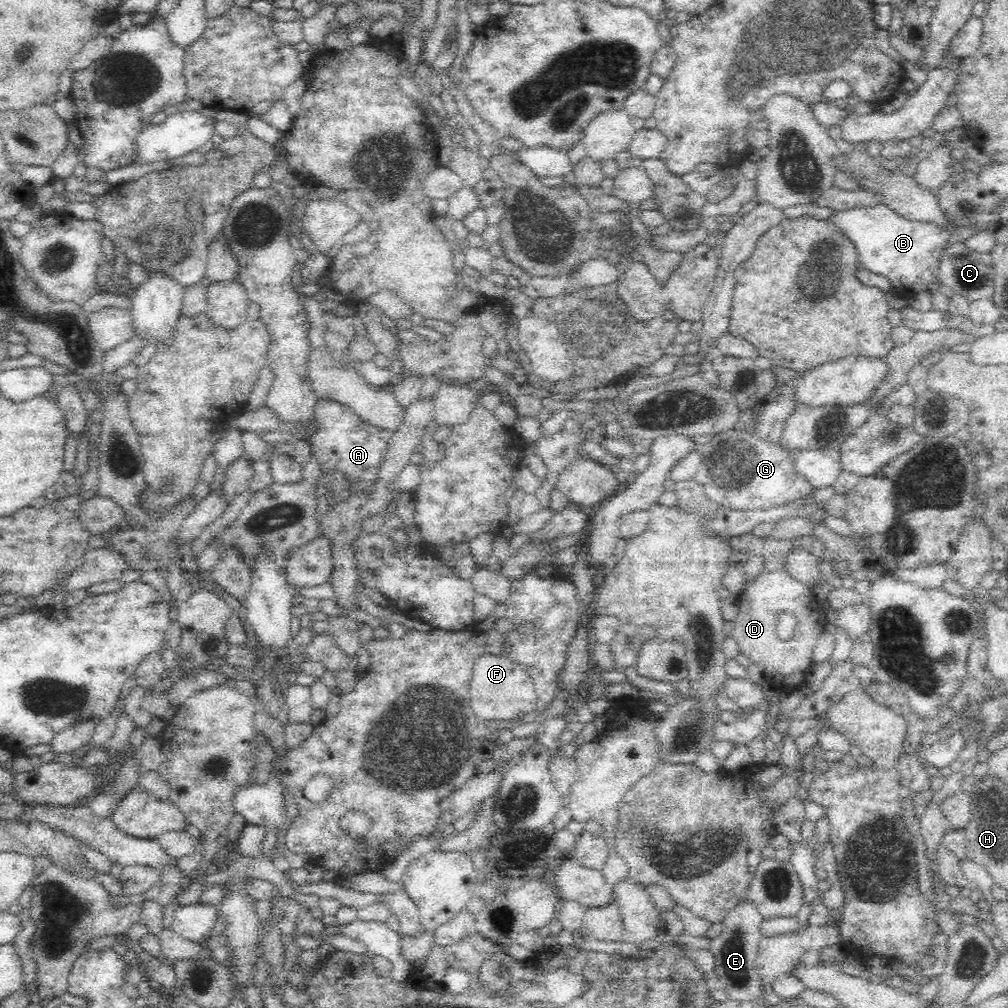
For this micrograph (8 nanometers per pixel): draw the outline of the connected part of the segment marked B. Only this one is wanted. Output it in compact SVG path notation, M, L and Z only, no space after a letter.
M880 202L872 207L838 211L829 218L834 219L841 231L854 243L859 259L858 267L884 276L894 292L900 286L911 289L916 284L922 284L920 278L931 282L933 287L936 285L940 258L950 238L950 232L938 224L908 220Z

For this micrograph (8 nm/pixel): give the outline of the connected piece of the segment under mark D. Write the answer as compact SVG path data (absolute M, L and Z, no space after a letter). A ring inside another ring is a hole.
M783 565L774 572L762 570L754 580L744 580L741 591L733 601L738 614L733 620L731 637L737 642L741 654L754 658L754 662L770 662L772 670L768 678L776 688L784 688L780 691L789 693L807 682L807 674L814 664L814 646L825 628L830 626L831 618L823 611L822 599L818 589L791 577ZM784 609L792 611L797 622L793 637L787 641L780 640L775 627L775 618Z

